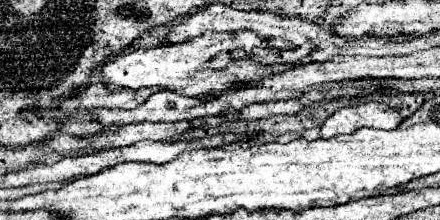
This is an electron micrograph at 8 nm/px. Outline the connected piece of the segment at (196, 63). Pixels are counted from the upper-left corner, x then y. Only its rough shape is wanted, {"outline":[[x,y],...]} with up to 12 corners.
{"outline":[[253,31],[209,33],[135,49],[101,65],[107,89],[163,87],[185,97],[229,93],[293,65],[233,61],[221,51],[269,47]]}

